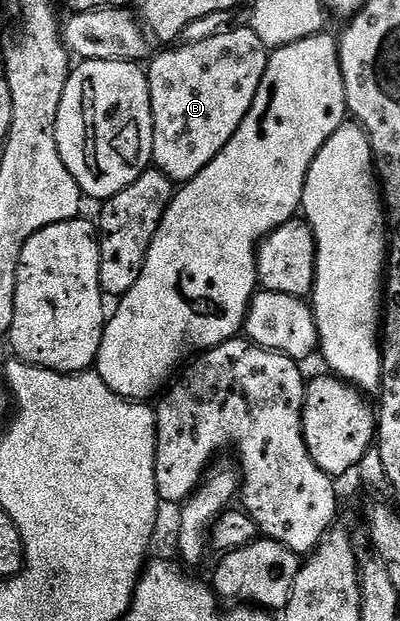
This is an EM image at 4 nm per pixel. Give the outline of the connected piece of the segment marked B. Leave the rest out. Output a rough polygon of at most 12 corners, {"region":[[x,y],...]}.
{"region":[[250,27],[148,65],[152,165],[200,175],[260,91]]}

